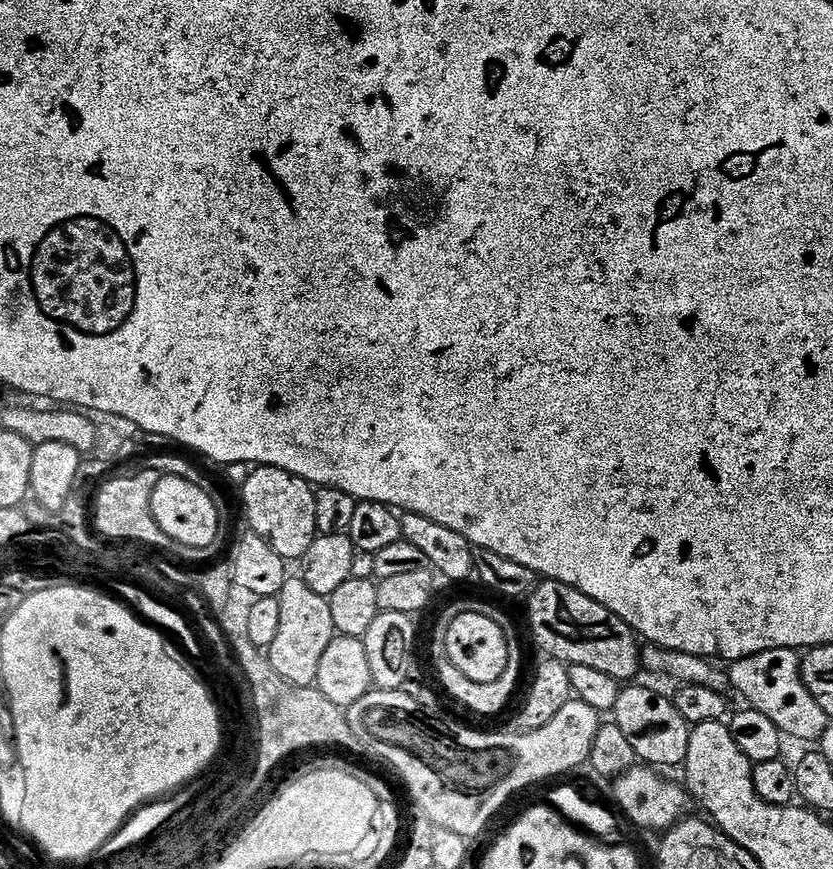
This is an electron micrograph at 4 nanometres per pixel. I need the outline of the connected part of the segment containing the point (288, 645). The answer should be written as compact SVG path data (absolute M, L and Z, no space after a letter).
M303 578L285 579L278 600L280 623L273 631L274 640L266 649L269 663L286 682L299 688L313 687L318 681L322 656L338 634L334 626L332 601L327 596L316 594Z

